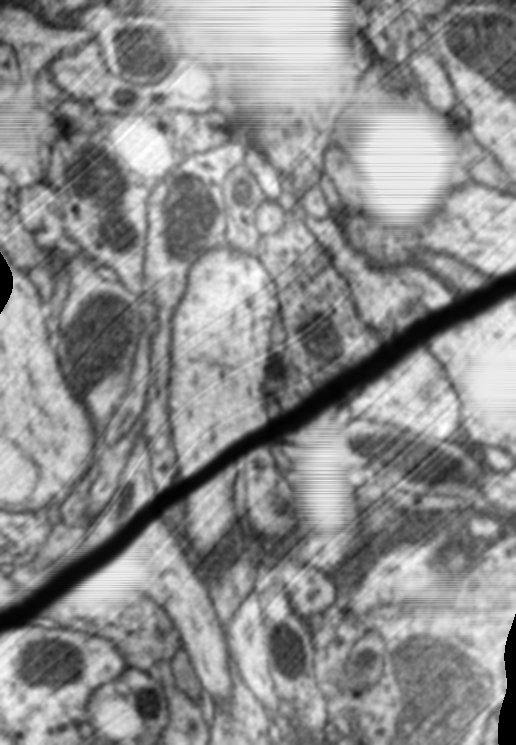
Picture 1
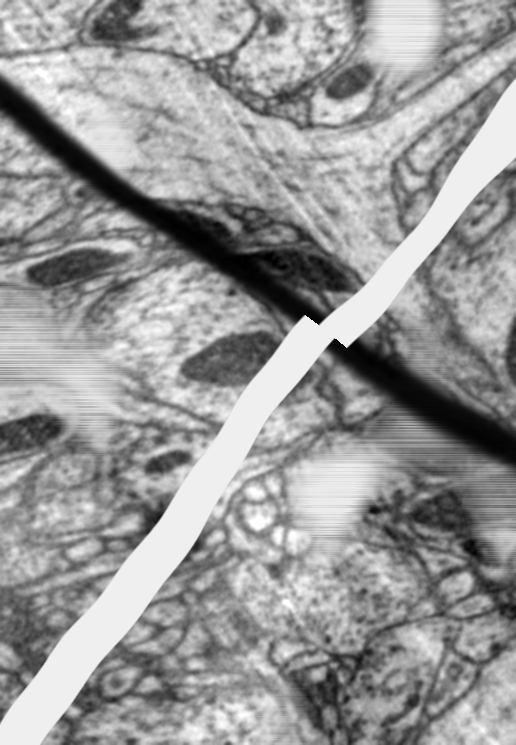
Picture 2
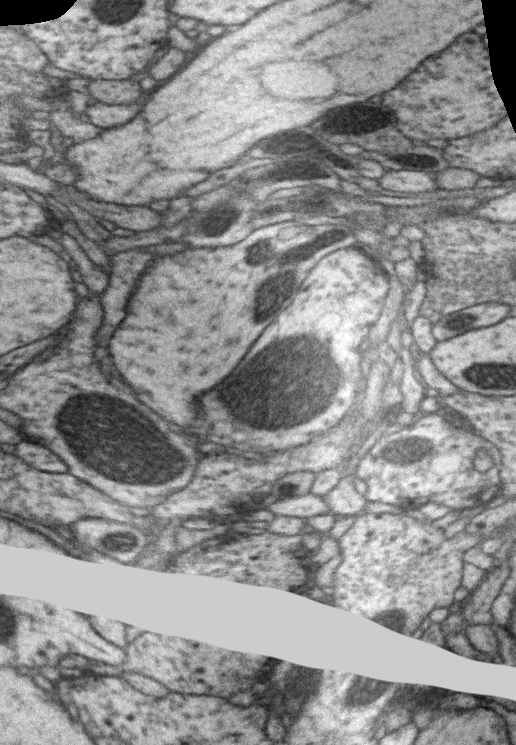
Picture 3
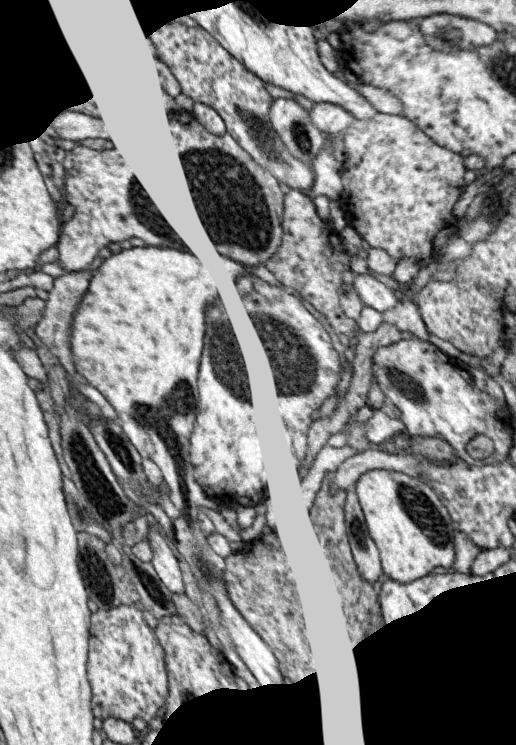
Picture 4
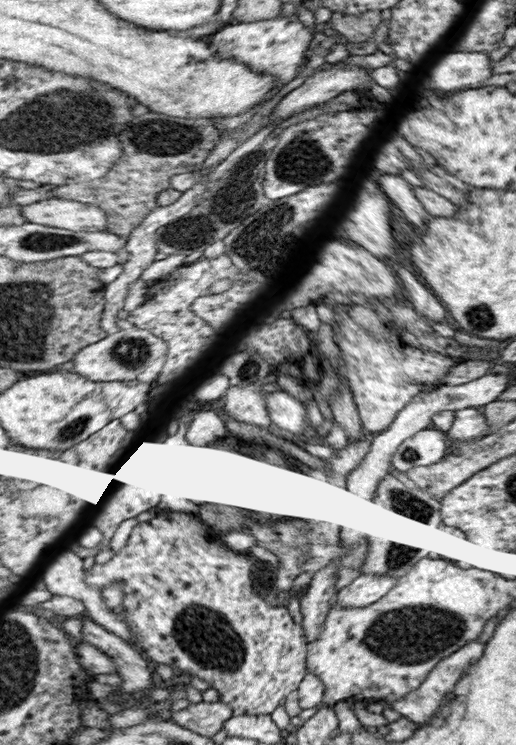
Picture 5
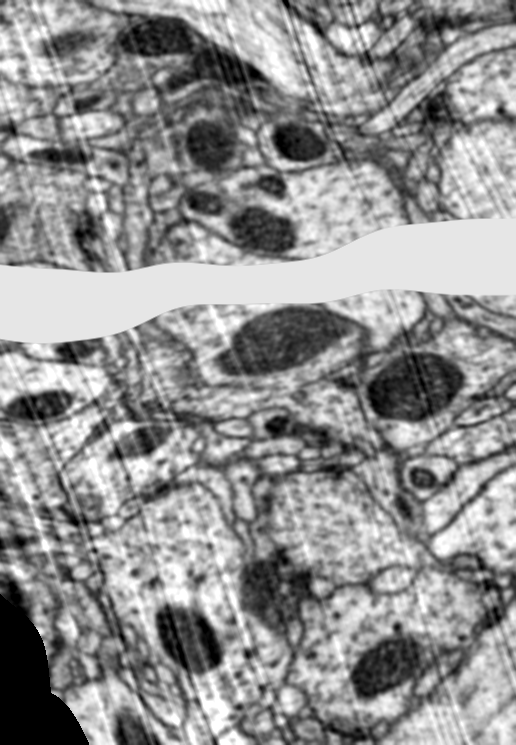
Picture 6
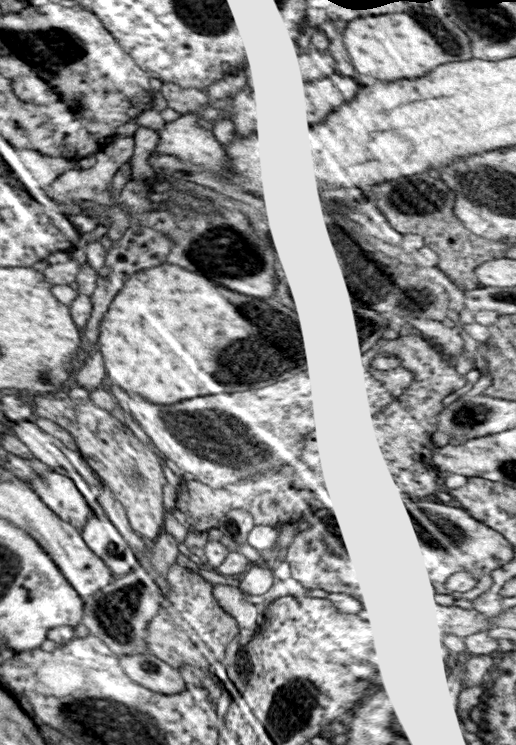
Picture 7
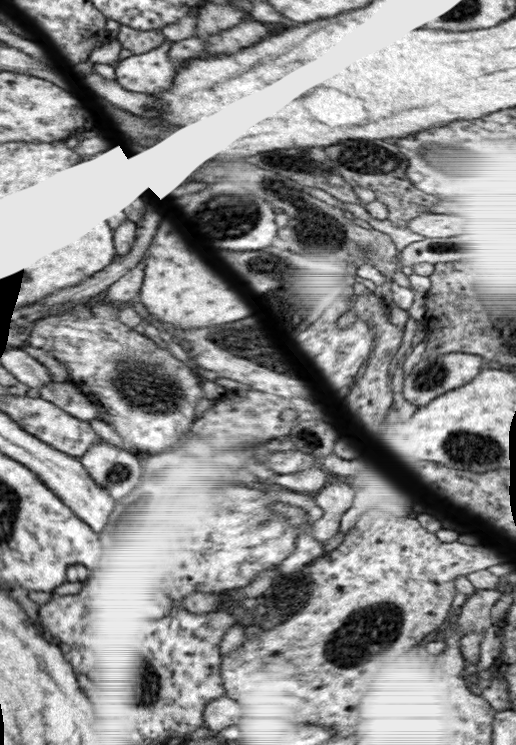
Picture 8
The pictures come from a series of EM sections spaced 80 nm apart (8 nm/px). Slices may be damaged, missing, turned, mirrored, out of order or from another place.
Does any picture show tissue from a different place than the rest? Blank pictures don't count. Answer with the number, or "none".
1

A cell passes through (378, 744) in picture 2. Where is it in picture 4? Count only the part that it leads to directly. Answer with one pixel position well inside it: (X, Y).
(485, 98)

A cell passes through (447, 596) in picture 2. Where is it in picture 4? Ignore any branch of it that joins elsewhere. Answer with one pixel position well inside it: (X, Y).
(331, 118)

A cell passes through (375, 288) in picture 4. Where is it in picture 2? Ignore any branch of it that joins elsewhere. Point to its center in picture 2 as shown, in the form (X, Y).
(256, 518)

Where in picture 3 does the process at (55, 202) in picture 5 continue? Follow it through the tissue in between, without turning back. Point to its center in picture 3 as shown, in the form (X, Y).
(422, 180)

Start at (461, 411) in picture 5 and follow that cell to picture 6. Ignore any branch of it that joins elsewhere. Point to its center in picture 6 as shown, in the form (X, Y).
(470, 444)

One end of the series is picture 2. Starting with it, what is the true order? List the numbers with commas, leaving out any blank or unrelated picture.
2, 4, 3, 6, 8, 7, 5

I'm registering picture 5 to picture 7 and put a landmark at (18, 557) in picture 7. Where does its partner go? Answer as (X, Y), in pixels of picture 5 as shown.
(508, 475)

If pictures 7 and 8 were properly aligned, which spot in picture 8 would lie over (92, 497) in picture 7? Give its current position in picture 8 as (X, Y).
(90, 419)

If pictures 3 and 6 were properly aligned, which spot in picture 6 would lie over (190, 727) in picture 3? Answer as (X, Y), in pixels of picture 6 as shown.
(365, 619)

